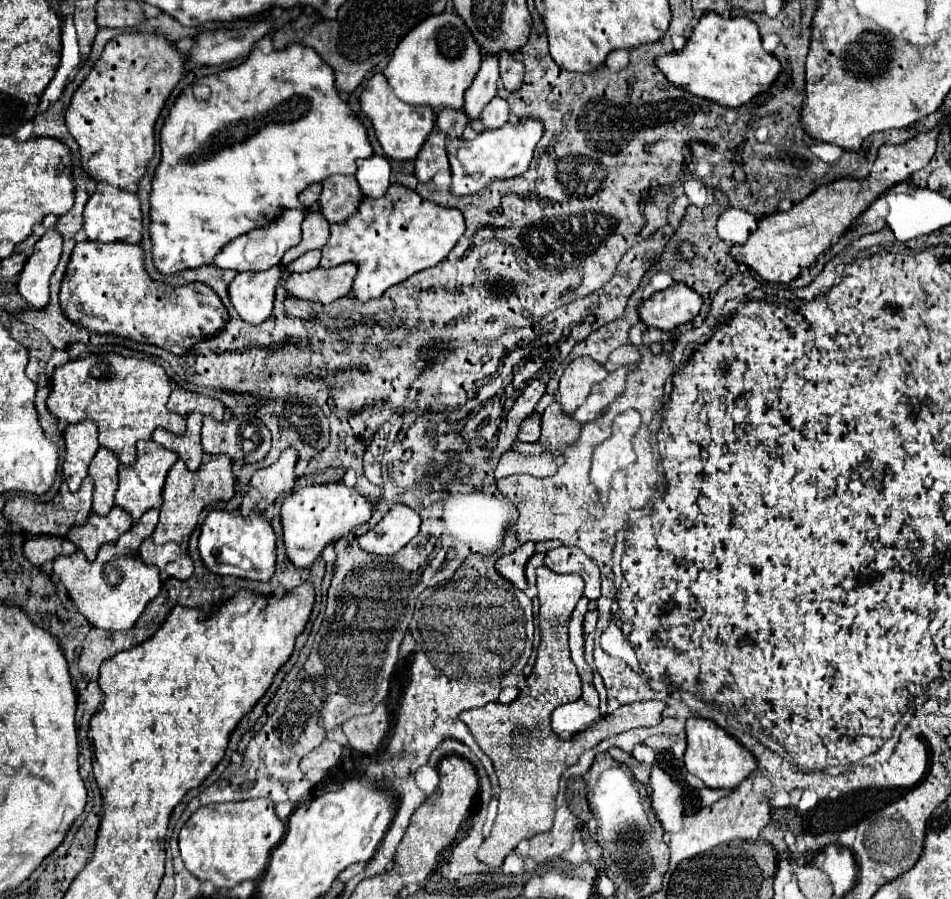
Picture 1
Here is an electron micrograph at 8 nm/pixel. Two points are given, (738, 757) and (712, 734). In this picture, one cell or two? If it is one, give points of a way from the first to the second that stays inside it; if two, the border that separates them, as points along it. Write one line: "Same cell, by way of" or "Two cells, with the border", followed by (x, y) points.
Same cell, by way of (736, 754), (714, 743)

